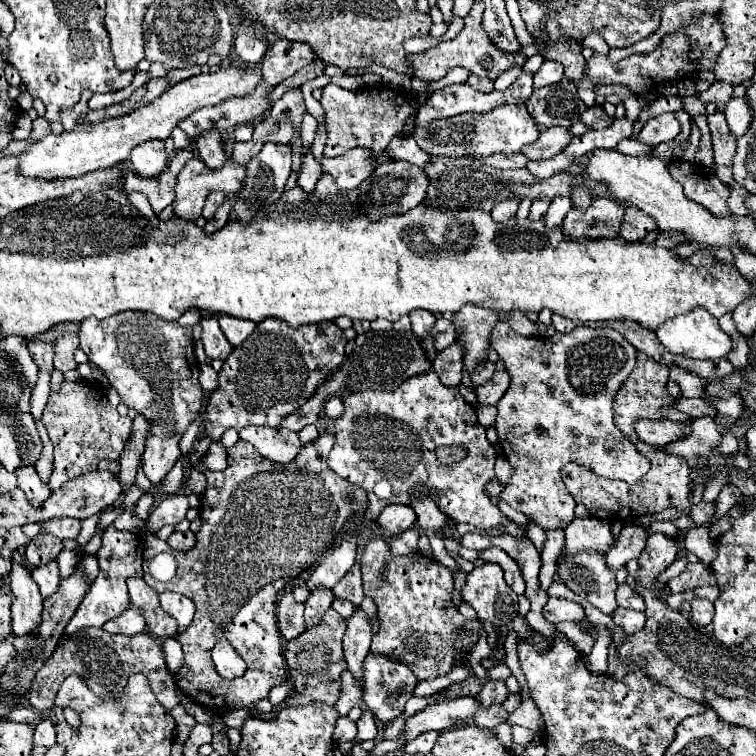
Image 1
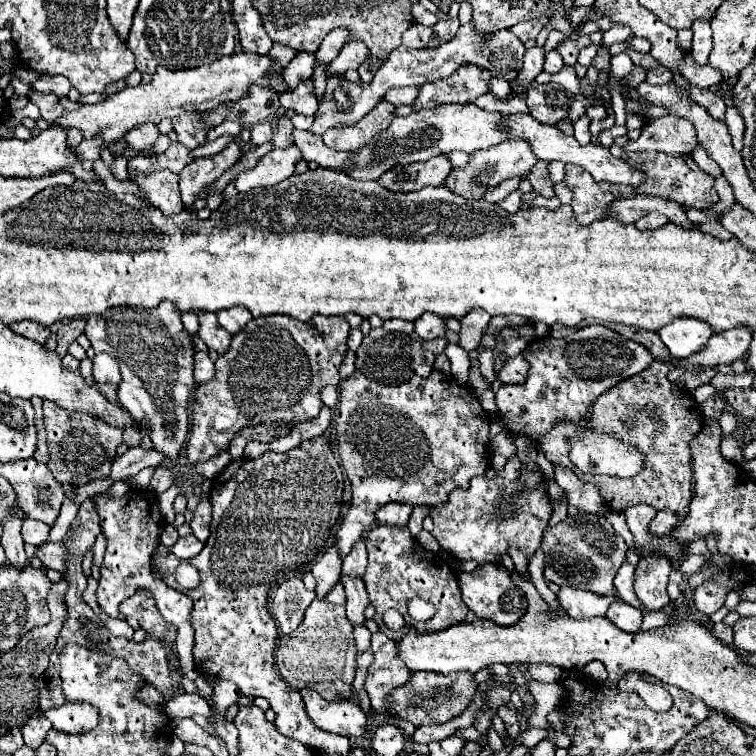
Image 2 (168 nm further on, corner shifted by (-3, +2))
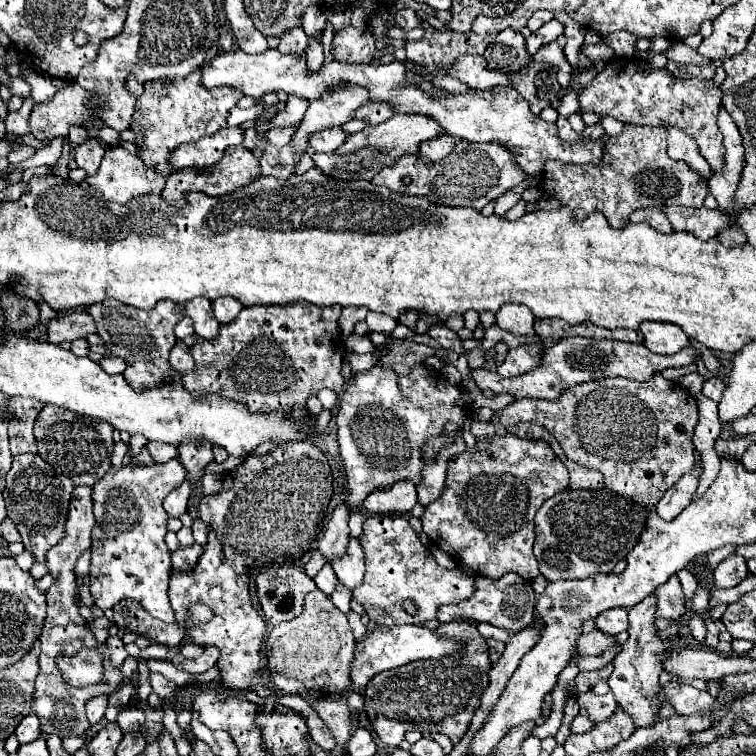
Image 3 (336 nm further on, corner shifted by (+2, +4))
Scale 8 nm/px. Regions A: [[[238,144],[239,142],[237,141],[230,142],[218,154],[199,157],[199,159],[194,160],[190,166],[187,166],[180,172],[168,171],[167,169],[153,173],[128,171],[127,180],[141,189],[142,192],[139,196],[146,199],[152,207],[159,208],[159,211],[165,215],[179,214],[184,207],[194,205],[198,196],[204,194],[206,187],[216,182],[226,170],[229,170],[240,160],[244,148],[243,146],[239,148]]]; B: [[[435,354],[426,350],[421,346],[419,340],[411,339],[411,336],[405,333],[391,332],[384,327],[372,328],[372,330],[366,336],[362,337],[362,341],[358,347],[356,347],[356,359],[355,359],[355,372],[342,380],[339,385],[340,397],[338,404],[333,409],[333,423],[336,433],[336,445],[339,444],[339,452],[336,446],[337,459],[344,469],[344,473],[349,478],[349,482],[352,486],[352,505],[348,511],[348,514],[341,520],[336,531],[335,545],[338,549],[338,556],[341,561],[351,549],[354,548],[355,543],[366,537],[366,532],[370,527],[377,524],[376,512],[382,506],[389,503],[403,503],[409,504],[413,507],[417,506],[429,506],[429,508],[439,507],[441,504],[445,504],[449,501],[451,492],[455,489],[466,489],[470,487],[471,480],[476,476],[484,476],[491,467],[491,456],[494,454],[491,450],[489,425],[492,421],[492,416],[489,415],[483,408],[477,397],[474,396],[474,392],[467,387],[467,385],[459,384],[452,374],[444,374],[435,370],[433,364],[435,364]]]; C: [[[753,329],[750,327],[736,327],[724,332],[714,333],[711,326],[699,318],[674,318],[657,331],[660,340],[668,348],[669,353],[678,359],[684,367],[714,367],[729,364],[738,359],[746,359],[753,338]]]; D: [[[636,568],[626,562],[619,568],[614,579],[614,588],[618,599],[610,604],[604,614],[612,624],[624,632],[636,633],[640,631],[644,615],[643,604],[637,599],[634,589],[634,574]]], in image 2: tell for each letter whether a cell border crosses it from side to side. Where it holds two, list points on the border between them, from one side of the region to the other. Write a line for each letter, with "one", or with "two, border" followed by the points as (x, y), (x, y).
A: two, border (178, 172), (178, 190), (184, 206)
B: two, border (356, 369), (374, 381), (391, 385), (405, 382), (415, 375), (428, 375), (434, 369)
C: two, border (713, 332), (699, 351), (678, 359)
D: two, border (618, 599), (631, 605), (643, 611)

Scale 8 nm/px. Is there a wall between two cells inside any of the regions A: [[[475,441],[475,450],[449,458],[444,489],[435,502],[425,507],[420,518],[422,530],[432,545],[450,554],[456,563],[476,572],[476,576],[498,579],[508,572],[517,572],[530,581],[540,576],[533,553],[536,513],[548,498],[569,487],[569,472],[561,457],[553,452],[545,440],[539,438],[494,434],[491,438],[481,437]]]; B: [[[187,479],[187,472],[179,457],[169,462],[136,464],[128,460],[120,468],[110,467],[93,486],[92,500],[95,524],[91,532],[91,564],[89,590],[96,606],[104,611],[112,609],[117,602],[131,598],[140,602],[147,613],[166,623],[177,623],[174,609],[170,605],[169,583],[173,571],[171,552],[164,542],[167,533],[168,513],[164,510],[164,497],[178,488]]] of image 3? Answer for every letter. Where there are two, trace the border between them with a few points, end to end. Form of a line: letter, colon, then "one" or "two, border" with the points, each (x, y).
A: one
B: one

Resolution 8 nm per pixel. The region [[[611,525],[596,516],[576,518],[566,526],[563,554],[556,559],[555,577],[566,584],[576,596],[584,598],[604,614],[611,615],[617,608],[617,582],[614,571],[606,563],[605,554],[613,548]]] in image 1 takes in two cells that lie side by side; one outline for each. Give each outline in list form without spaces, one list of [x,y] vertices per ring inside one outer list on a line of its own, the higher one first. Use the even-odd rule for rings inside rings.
[[[596,516],[576,518],[566,526],[563,554],[575,555],[583,551],[603,552],[613,548],[611,525]]]
[[[583,551],[575,555],[560,554],[556,559],[555,577],[566,584],[576,596],[584,598],[604,614],[611,615],[617,608],[617,582],[614,571],[606,563],[603,552]]]

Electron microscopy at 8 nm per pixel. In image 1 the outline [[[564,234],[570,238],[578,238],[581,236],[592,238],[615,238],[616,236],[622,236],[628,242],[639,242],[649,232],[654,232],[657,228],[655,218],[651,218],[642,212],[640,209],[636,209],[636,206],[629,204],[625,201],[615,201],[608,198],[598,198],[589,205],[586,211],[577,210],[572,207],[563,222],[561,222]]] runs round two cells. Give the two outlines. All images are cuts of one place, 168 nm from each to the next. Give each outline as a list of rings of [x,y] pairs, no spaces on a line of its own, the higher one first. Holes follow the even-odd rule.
[[[603,197],[595,199],[586,211],[572,207],[561,225],[564,234],[570,238],[615,238],[619,235],[624,215],[625,207],[621,201]]]
[[[621,201],[621,204],[625,207],[625,215],[622,219],[619,236],[628,242],[639,242],[649,232],[656,230],[655,218],[644,214],[642,210],[636,209],[636,206],[629,204],[629,202]]]

